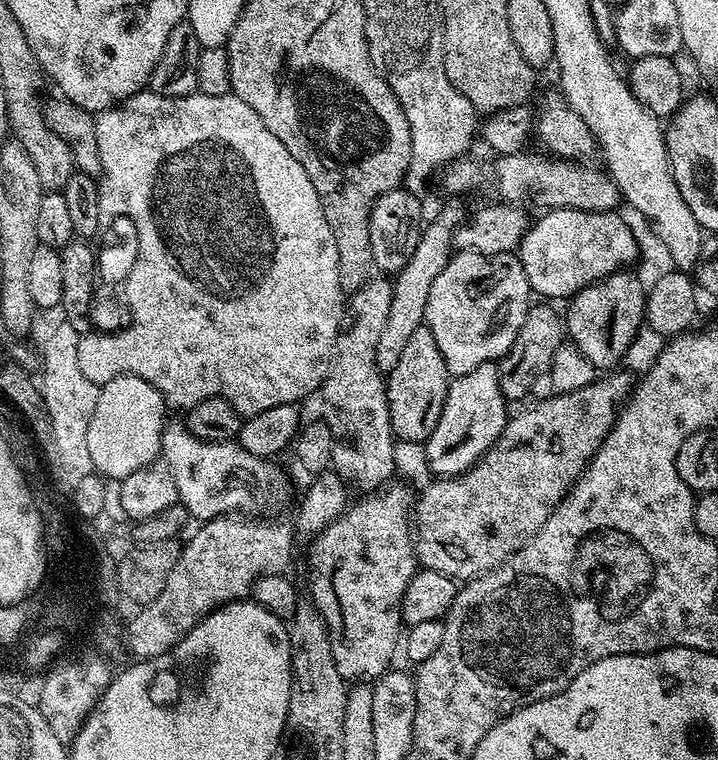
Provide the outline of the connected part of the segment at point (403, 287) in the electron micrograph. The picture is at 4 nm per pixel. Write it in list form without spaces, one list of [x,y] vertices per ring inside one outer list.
[[[448,204],[432,221],[425,223],[420,229],[418,246],[414,246],[414,254],[410,254],[410,262],[395,273],[392,280],[392,297],[390,312],[386,314],[386,326],[382,329],[374,350],[374,362],[382,374],[390,373],[398,366],[398,354],[402,354],[402,346],[406,346],[406,338],[414,334],[424,324],[426,314],[426,298],[430,296],[430,286],[434,286],[434,278],[442,274],[446,262],[454,255],[456,230],[464,223],[466,211],[460,204]]]

